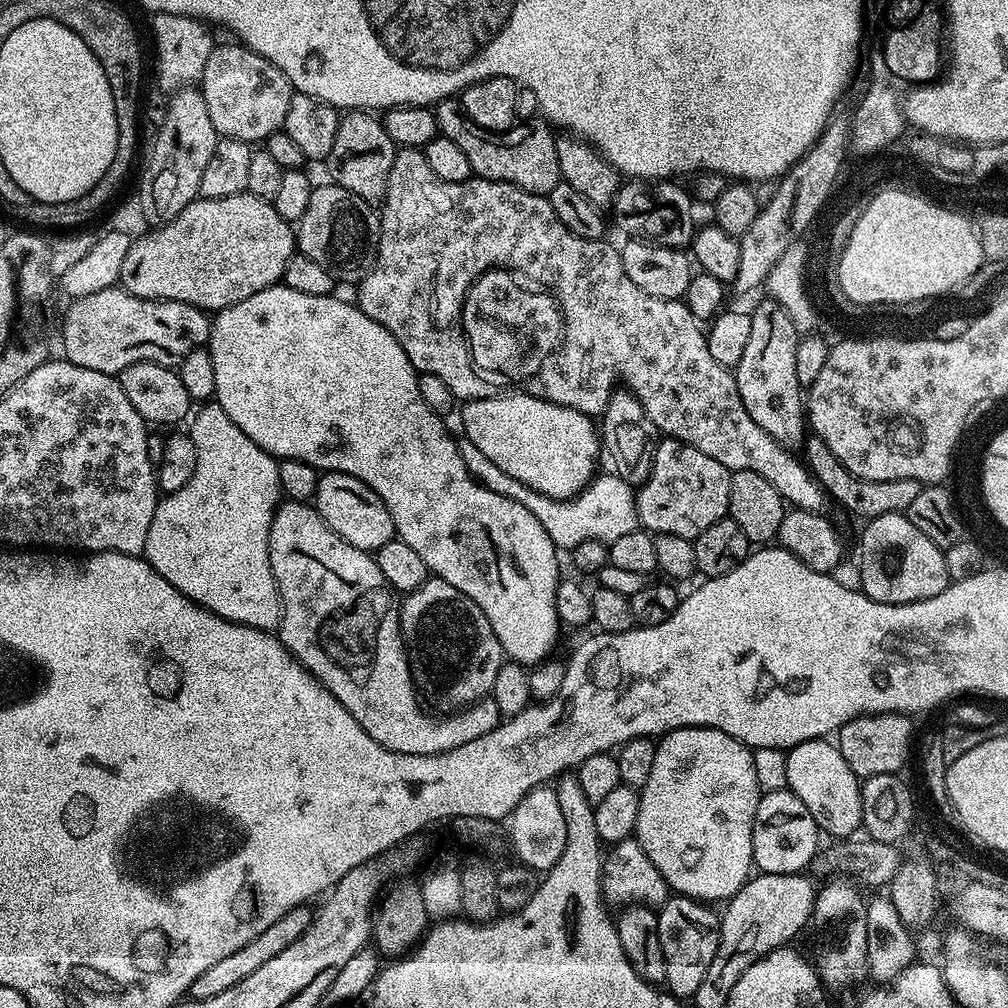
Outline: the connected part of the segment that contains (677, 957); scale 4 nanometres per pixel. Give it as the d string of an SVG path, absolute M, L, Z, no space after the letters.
M673 895L658 908L658 938L662 942L662 954L666 958L667 991L677 998L691 998L702 986L714 954L718 954L720 941L720 916L712 913L707 903L691 896Z

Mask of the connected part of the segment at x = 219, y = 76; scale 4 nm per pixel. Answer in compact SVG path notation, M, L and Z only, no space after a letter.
M239 42L217 43L206 59L205 70L198 81L200 93L206 102L206 114L214 126L217 137L226 140L243 140L245 144L255 145L255 140L267 141L270 134L281 131L290 106L293 87L266 58L251 52Z

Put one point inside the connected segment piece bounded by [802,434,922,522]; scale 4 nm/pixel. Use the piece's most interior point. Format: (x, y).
(869, 499)

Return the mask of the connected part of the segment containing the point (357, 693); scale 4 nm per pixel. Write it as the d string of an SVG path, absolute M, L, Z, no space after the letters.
M288 500L277 507L272 516L268 549L270 566L280 591L278 635L284 649L322 686L326 686L326 690L330 690L330 694L334 694L334 698L338 698L338 702L342 702L350 714L354 714L358 726L362 726L362 730L366 730L374 742L386 746L386 750L429 756L449 752L465 742L474 742L474 738L490 734L490 730L501 724L500 711L491 698L477 700L459 712L444 714L439 718L425 711L418 699L416 686L412 683L408 653L404 638L400 635L400 609L394 589L386 582L386 578L382 578L382 570L378 570L375 555L358 550L358 546L350 546L350 542L330 530L328 523L311 503Z

